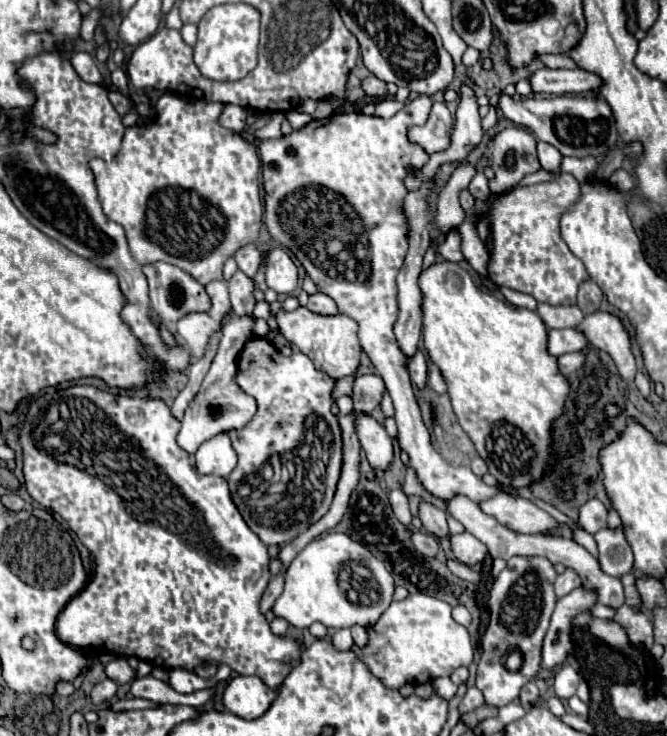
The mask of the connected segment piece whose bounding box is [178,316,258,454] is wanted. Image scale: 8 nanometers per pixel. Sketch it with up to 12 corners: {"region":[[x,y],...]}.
{"region":[[232,316],[184,410],[178,446],[194,454],[244,428],[256,400],[236,384],[254,316]]}

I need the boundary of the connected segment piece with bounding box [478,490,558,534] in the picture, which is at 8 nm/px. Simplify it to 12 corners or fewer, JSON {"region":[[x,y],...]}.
{"region":[[500,490],[482,512],[522,534],[544,534],[558,522],[534,502]]}

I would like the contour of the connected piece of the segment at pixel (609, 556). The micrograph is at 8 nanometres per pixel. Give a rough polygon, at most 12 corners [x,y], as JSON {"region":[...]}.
{"region":[[622,528],[600,530],[600,568],[620,578],[634,556]]}

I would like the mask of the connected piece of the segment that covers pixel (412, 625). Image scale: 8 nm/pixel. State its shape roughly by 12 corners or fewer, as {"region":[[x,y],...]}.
{"region":[[392,602],[352,652],[386,686],[470,666],[450,604]]}

